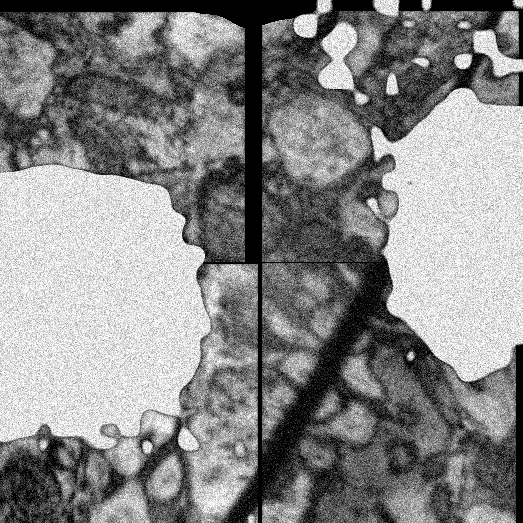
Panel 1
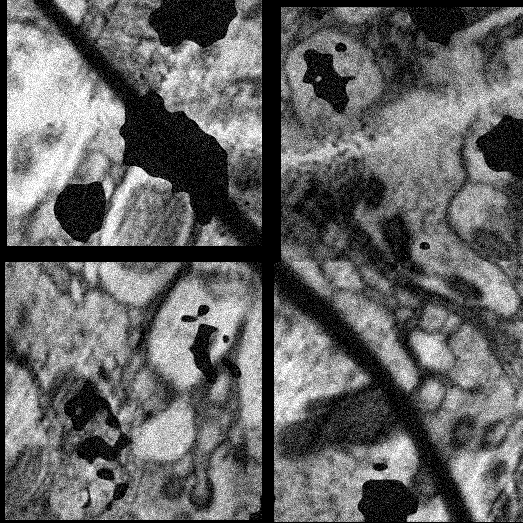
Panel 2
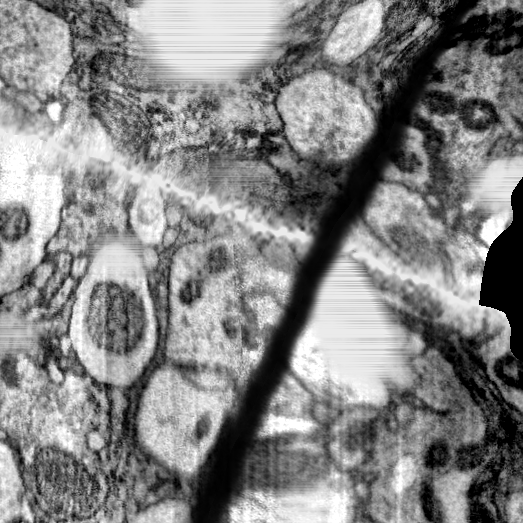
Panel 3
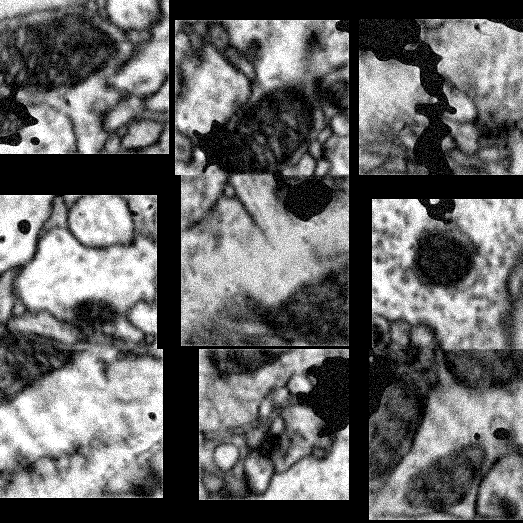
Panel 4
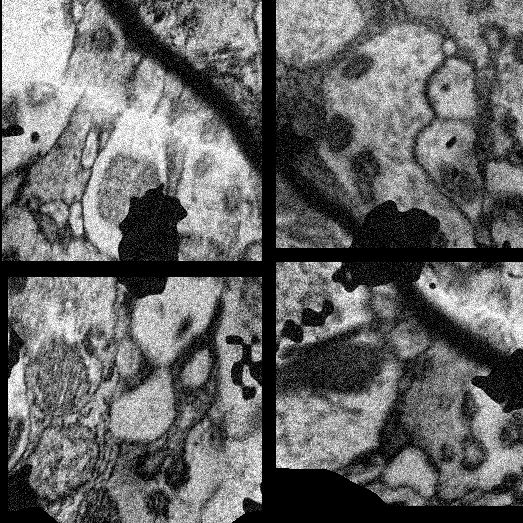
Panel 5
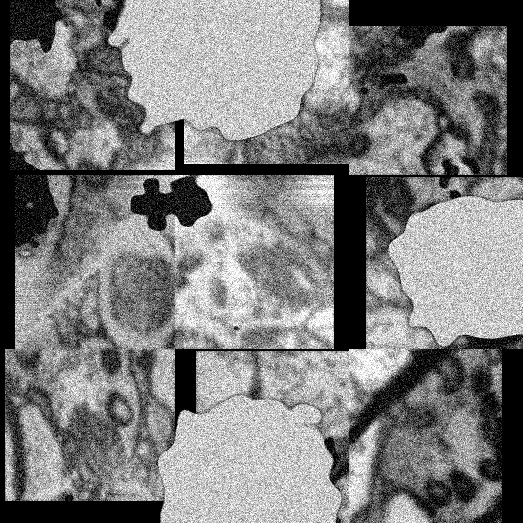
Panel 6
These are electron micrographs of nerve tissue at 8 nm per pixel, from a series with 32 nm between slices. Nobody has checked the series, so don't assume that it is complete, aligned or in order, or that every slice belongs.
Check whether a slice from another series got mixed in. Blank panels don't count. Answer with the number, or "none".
4

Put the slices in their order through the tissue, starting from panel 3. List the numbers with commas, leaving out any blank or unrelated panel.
3, 2, 5, 1, 6

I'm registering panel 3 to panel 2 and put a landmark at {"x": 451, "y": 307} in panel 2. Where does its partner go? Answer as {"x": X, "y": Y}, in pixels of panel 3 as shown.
{"x": 411, "y": 325}

